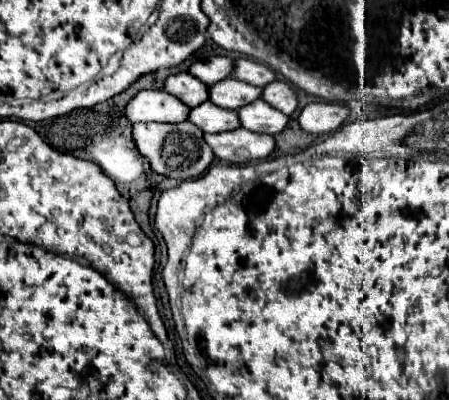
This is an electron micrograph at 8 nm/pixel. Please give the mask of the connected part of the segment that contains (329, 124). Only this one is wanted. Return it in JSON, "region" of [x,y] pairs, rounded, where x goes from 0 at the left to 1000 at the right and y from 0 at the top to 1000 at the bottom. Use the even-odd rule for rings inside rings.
{"region":[[[697,255],[684,260],[666,285],[666,310],[688,335],[733,335],[746,330],[773,295],[782,275],[764,260]]]}

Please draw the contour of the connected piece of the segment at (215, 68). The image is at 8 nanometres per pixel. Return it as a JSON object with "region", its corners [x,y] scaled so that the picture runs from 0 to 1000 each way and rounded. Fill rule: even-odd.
{"region":[[[470,140],[465,150],[448,150],[448,155],[434,155],[425,160],[421,180],[443,195],[448,205],[457,205],[461,215],[497,200],[497,195],[510,195],[519,185],[519,165],[523,165],[523,150],[519,145],[506,145],[506,140]]]}

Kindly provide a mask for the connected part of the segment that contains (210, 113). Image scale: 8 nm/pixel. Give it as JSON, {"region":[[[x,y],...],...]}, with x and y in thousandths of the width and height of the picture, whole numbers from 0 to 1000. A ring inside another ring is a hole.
{"region":[[[452,255],[425,275],[421,300],[443,315],[452,330],[501,330],[532,320],[532,290],[523,275],[488,270],[470,255]]]}

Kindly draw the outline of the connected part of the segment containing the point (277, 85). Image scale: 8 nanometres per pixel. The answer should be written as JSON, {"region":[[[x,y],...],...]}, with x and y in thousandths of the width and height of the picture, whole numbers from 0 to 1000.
{"region":[[[612,200],[586,220],[586,250],[608,270],[621,270],[630,285],[648,290],[661,275],[661,235],[648,210]]]}

